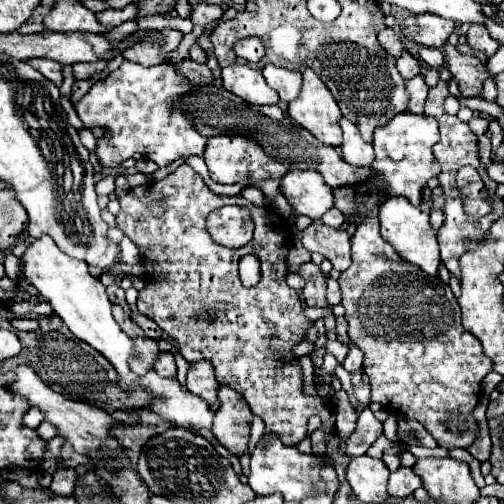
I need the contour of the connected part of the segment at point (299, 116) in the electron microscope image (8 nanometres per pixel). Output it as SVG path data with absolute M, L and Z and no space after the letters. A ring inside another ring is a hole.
M304 70L302 92L288 104L288 114L322 144L332 148L342 144L342 130L338 126L342 118L340 108L314 70Z

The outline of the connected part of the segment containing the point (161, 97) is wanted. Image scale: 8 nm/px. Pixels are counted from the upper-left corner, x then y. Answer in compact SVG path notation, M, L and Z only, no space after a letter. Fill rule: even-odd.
M124 60L124 64L116 72L110 72L104 82L94 84L88 90L88 94L82 96L74 104L74 108L76 108L82 124L88 130L92 130L96 126L104 130L104 136L96 140L95 150L98 160L102 165L111 167L114 172L119 174L122 172L121 162L132 158L134 152L144 150L144 158L148 158L148 160L156 162L160 168L164 168L164 166L172 164L176 158L182 158L182 156L202 156L204 154L206 138L196 132L194 124L186 118L184 110L180 110L180 108L174 106L192 88L194 86L188 82L188 78L182 76L174 68L174 64L170 64L170 62L162 62L162 64L156 64L156 66L148 66L146 68L146 66L140 66L140 64L134 64L134 62Z

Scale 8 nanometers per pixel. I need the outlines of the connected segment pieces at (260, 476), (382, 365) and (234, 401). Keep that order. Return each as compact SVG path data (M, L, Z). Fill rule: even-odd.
M270 436L268 444L264 440L260 440L258 448L254 448L254 454L250 458L248 482L250 482L250 488L258 496L282 492L286 502L300 502L308 494L312 494L312 496L324 494L326 484L320 478L320 468L322 468L322 464L318 464L316 456L300 454L294 446L282 446L282 442L276 436ZM312 486L316 486L316 488L312 488Z
M364 218L360 222L360 226L356 228L354 236L352 236L352 266L348 270L342 272L340 276L340 288L342 288L342 306L346 308L346 320L348 320L348 336L350 340L360 348L364 350L364 372L370 376L370 386L372 386L372 402L380 402L384 406L384 410L388 410L390 414L398 414L398 416L408 416L408 418L414 418L418 420L420 424L426 426L426 430L438 440L440 446L444 448L464 448L468 444L472 444L478 436L478 424L472 420L472 408L478 404L478 398L480 398L480 384L484 380L484 376L488 372L492 372L492 360L482 352L482 344L476 340L476 336L472 336L470 332L466 332L462 328L462 320L460 320L460 308L458 308L458 300L454 298L452 290L448 284L444 284L440 278L434 280L432 276L420 272L420 268L416 266L410 266L406 260L402 260L398 256L398 252L392 248L390 242L386 242L382 236L380 236L380 224L378 224L378 218ZM452 416L460 416L466 424L466 432L452 432L446 422L452 418Z
M220 386L218 398L222 406L214 416L212 433L230 454L240 458L248 448L252 412L244 398L228 386Z

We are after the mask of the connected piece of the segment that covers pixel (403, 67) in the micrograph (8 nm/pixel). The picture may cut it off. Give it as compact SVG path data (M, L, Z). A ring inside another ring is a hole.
M402 52L402 56L396 60L396 66L398 66L400 74L402 74L406 80L414 78L416 74L420 74L420 68L422 68L420 60L414 58L414 56L408 54L408 52Z

